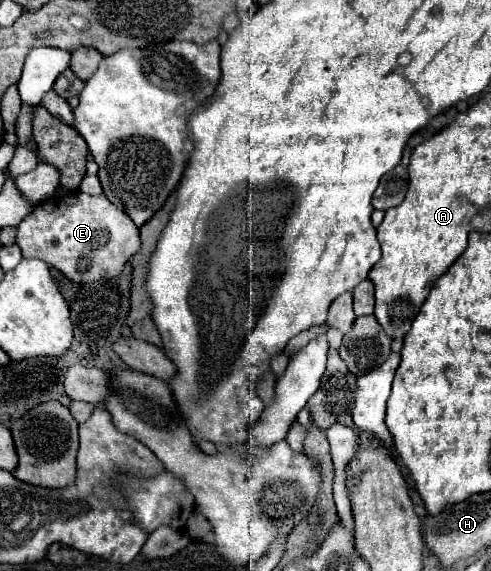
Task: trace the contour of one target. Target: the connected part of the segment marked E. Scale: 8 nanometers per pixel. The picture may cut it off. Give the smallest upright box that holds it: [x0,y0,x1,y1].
[17,190,141,284]

